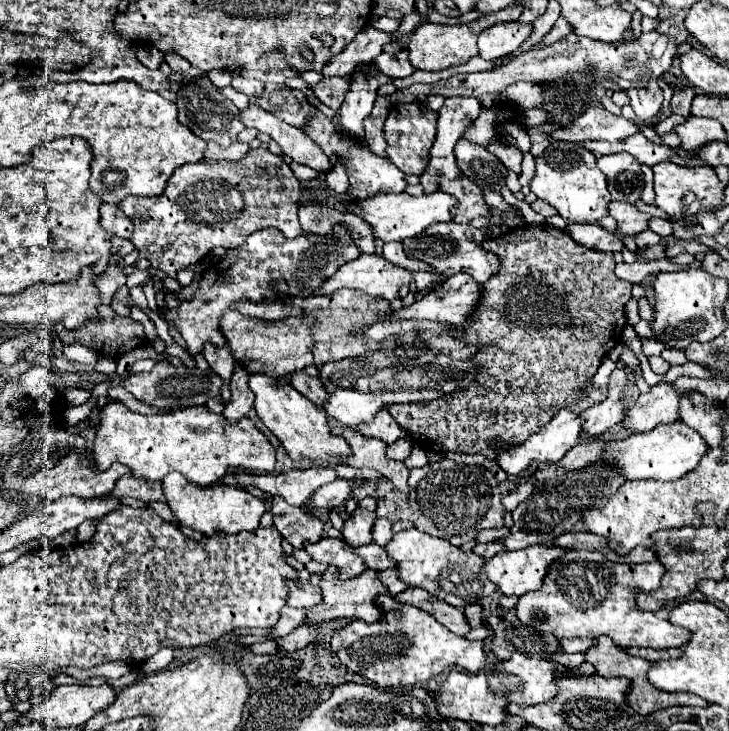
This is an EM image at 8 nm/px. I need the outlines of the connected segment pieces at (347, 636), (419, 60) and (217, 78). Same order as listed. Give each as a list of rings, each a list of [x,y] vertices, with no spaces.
[[[386,594],[376,598],[376,606],[382,610],[380,620],[372,624],[352,620],[344,628],[336,630],[332,636],[332,652],[344,666],[348,666],[348,670],[366,676],[378,688],[390,690],[414,686],[450,668],[464,668],[468,672],[484,668],[486,654],[482,642],[470,642],[464,636],[450,634],[450,630],[440,622],[434,622],[434,618],[424,610],[394,602]]]
[[[508,6],[504,10],[492,12],[492,14],[484,14],[480,20],[470,24],[432,24],[432,22],[424,22],[420,24],[412,34],[410,34],[410,42],[408,42],[408,60],[416,70],[428,70],[428,72],[440,72],[444,68],[456,66],[456,64],[466,64],[472,56],[478,54],[476,48],[476,38],[482,30],[494,26],[494,24],[502,24],[502,22],[516,22],[522,14],[522,6]]]
[[[212,70],[212,72],[208,74],[208,78],[210,78],[210,80],[212,80],[212,84],[214,84],[214,86],[218,86],[218,88],[230,86],[230,82],[232,82],[232,76],[230,76],[230,72],[228,72],[228,70]]]

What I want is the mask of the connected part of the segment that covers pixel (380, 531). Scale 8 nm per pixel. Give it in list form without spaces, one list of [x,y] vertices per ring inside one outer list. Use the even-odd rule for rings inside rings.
[[[378,518],[372,528],[372,538],[378,546],[384,546],[392,538],[392,522],[388,518]]]

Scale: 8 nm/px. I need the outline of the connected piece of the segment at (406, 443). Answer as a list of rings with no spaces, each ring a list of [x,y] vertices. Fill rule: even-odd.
[[[400,438],[398,442],[386,446],[386,456],[392,460],[406,460],[410,456],[412,446],[414,446],[414,442],[410,438]]]

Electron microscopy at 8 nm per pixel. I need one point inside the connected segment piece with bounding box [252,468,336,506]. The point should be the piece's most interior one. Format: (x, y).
(294, 486)

